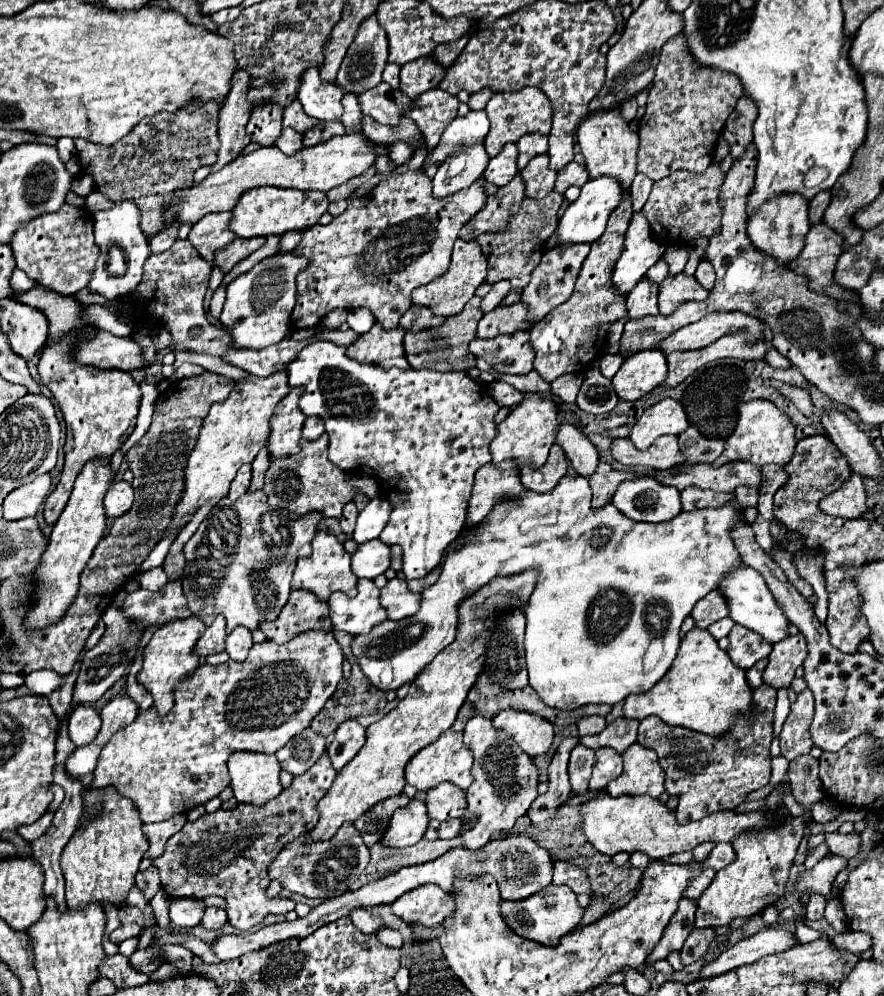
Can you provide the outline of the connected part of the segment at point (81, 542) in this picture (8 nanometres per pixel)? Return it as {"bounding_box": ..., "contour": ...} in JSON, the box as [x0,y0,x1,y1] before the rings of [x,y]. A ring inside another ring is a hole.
{"bounding_box":[26,459,114,629],"contour":[[[92,459],[84,465],[80,475],[76,477],[74,491],[70,495],[70,501],[66,509],[62,511],[60,519],[56,521],[50,545],[42,555],[42,563],[36,569],[36,601],[32,611],[26,617],[26,629],[46,629],[54,623],[58,623],[66,609],[72,605],[76,591],[78,591],[78,579],[84,571],[88,559],[92,557],[98,541],[104,537],[106,531],[106,513],[104,513],[104,495],[114,483],[114,471],[110,461]]]}

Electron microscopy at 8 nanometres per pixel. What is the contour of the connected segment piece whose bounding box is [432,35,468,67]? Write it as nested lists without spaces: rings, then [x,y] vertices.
[[[468,35],[460,37],[460,41],[452,41],[452,45],[440,45],[440,47],[436,47],[434,53],[432,53],[432,57],[436,61],[440,61],[444,67],[450,67],[456,61],[456,57],[462,53],[462,49],[464,49],[466,43],[468,43]]]

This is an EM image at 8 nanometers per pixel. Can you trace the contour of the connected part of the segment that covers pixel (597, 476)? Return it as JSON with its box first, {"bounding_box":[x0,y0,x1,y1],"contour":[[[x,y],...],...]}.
{"bounding_box":[588,459,640,509],"contour":[[[600,459],[596,473],[592,477],[588,477],[590,487],[594,491],[594,499],[592,499],[594,509],[600,509],[600,505],[608,505],[612,501],[618,485],[628,479],[636,479],[636,477],[640,477],[640,475],[636,475],[634,471],[616,471],[606,461]]]}

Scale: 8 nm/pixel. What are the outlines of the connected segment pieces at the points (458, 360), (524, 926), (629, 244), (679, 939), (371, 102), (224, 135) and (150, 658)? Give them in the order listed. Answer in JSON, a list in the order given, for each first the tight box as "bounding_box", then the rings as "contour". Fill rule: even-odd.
[{"bounding_box":[404,297,484,373],"contour":[[[472,297],[468,305],[464,307],[464,313],[460,313],[460,327],[456,325],[458,321],[444,321],[442,327],[434,329],[424,329],[418,333],[408,331],[404,337],[404,349],[406,349],[406,359],[412,369],[436,369],[440,373],[446,371],[468,371],[476,367],[476,357],[470,353],[468,343],[476,339],[476,325],[480,317],[484,315],[480,309],[482,297]],[[480,315],[480,317],[476,317]]]},{"bounding_box":[500,885,584,947],"contour":[[[550,885],[544,891],[524,899],[524,901],[516,901],[516,903],[502,901],[500,907],[502,907],[502,915],[506,917],[508,925],[516,933],[520,933],[526,939],[538,941],[542,945],[550,945],[550,947],[556,947],[560,943],[560,937],[564,937],[566,933],[576,929],[584,915],[584,909],[578,905],[578,895],[566,885]]]},{"bounding_box":[612,213,666,297],"contour":[[[634,213],[626,231],[624,251],[612,271],[612,289],[626,297],[636,287],[636,281],[640,281],[646,271],[664,255],[664,251],[666,247],[660,241],[654,241],[644,215]]]},{"bounding_box":[646,899,698,965],"contour":[[[682,899],[680,901],[680,907],[678,907],[676,915],[670,919],[670,923],[668,923],[668,927],[666,927],[660,943],[650,953],[646,965],[652,965],[658,959],[666,959],[672,951],[680,951],[682,949],[686,937],[694,929],[696,905],[698,905],[698,901],[692,901],[692,899]]]},{"bounding_box":[358,83,412,125],"contour":[[[380,83],[376,89],[358,95],[364,115],[374,117],[382,125],[398,125],[404,111],[410,109],[412,101],[402,91],[392,89],[388,83]]]},{"bounding_box":[212,69,252,171],"contour":[[[244,69],[236,71],[236,75],[232,77],[232,89],[220,109],[218,137],[222,147],[216,165],[212,165],[212,171],[228,165],[250,143],[250,137],[246,135],[246,125],[252,113],[252,105],[248,105],[248,85],[248,73],[244,73]]]},{"bounding_box":[138,615,206,715],"contour":[[[196,615],[188,619],[174,619],[174,621],[168,621],[164,627],[160,627],[150,639],[150,643],[146,645],[144,665],[142,665],[142,671],[138,673],[138,681],[152,693],[154,707],[160,715],[166,715],[174,705],[176,683],[180,683],[182,679],[190,677],[196,671],[198,655],[194,653],[194,645],[200,639],[204,629],[206,625]]]}]

